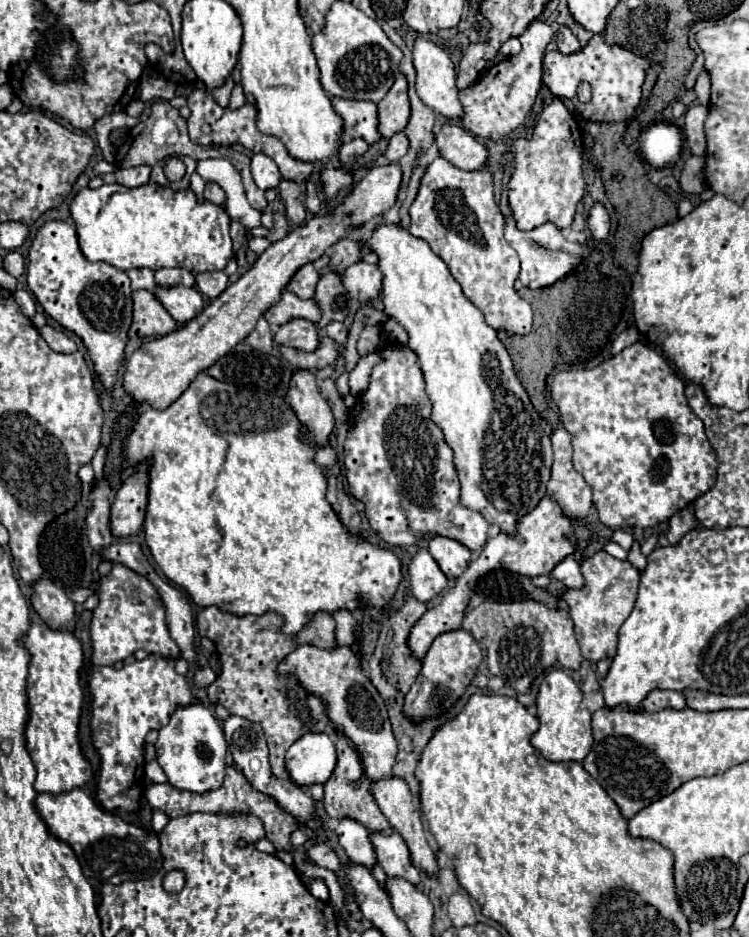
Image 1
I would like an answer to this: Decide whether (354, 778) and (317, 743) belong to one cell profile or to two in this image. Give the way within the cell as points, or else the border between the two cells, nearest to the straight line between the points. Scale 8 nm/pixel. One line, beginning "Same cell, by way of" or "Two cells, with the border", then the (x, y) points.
Two cells, with the border (324, 785), (331, 778), (331, 774), (335, 771), (335, 766), (337, 765), (334, 739), (332, 739), (329, 731)

